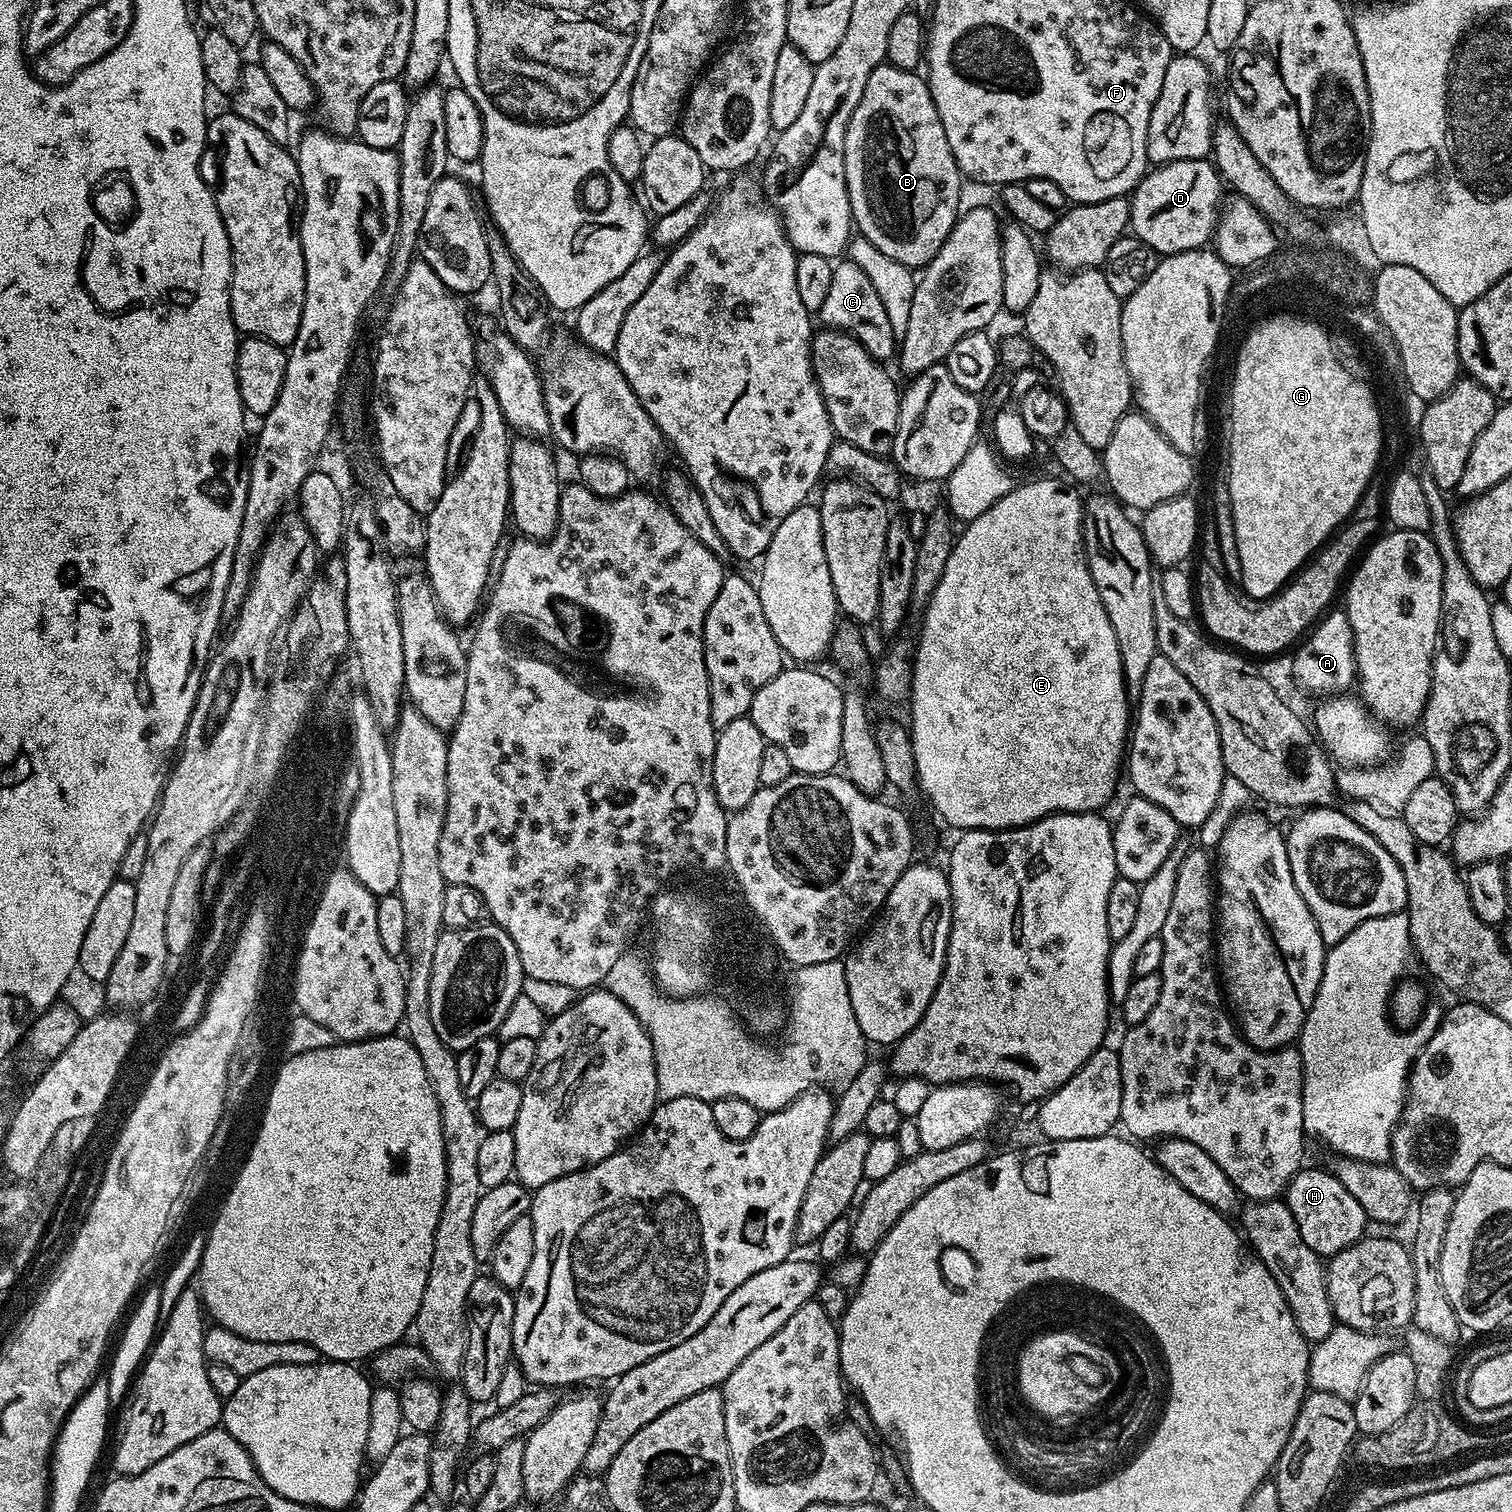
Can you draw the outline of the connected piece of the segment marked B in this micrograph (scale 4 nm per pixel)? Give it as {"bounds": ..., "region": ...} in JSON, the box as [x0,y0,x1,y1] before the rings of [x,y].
{"bounds":[844,62,962,270],"region":[[[889,62],[879,64],[872,71],[870,79],[866,81],[866,90],[862,90],[862,102],[858,102],[858,106],[850,118],[850,126],[846,130],[844,169],[846,170],[846,190],[850,198],[850,210],[859,235],[863,239],[869,240],[874,246],[878,246],[878,250],[882,250],[882,254],[886,254],[886,258],[894,258],[894,262],[902,262],[907,268],[920,270],[928,265],[938,254],[942,242],[946,242],[950,230],[956,225],[962,211],[962,205],[960,205],[962,173],[950,150],[950,142],[946,142],[946,130],[942,130],[942,118],[938,118],[938,110],[934,106],[934,98],[928,89],[928,81],[919,71],[900,69]]]}

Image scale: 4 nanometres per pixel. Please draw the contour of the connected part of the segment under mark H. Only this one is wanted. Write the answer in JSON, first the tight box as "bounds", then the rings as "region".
{"bounds":[1282,1167,1370,1258],"region":[[[1301,1167],[1300,1171],[1294,1174],[1294,1178],[1289,1180],[1282,1199],[1288,1205],[1290,1214],[1294,1214],[1294,1222],[1298,1222],[1298,1231],[1301,1232],[1306,1246],[1310,1246],[1310,1250],[1314,1250],[1321,1258],[1331,1258],[1364,1239],[1364,1227],[1369,1227],[1370,1221],[1362,1206],[1358,1206],[1358,1198],[1354,1198],[1354,1194],[1350,1194],[1350,1190],[1346,1190],[1346,1186],[1342,1186],[1342,1182],[1338,1182],[1338,1178],[1332,1175],[1331,1171],[1324,1169],[1323,1172],[1320,1168],[1308,1167]]]}

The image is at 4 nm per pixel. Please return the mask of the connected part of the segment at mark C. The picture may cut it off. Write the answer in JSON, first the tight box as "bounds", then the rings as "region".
{"bounds":[818,259,898,362],"region":[[[841,259],[832,269],[830,278],[830,294],[826,294],[826,302],[822,302],[818,316],[825,320],[827,327],[832,330],[846,330],[849,336],[871,354],[875,360],[888,362],[888,359],[895,357],[898,352],[898,337],[894,334],[894,326],[890,326],[890,318],[886,318],[886,306],[882,306],[882,298],[878,298],[878,290],[874,290],[874,282],[854,261]]]}

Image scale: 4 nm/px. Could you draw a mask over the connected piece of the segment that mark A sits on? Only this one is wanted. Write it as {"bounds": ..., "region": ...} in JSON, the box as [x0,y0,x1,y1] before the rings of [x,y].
{"bounds":[1292,610,1356,698],"region":[[[1342,610],[1331,612],[1329,611],[1307,633],[1306,639],[1295,649],[1295,652],[1297,651],[1296,657],[1292,660],[1292,672],[1296,675],[1297,682],[1306,691],[1313,692],[1316,698],[1327,698],[1347,693],[1351,689],[1348,687],[1351,684],[1353,687],[1356,680],[1354,634],[1350,630],[1350,620]]]}

